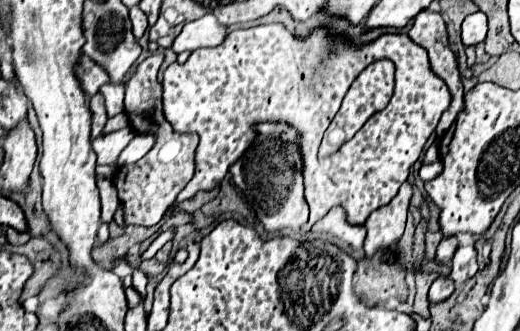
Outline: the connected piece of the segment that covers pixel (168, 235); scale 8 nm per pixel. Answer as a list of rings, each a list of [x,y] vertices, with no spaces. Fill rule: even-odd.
[[[167,229],[167,231],[163,231],[163,233],[149,245],[149,249],[143,253],[143,257],[155,257],[155,253],[157,253],[167,241],[173,239],[173,235],[175,235],[175,229]]]

